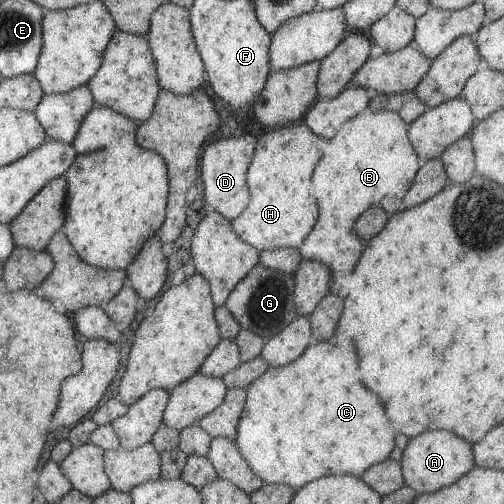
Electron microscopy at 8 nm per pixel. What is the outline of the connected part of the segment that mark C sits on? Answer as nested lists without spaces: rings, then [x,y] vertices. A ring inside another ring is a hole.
[[[312,341],[294,361],[267,370],[244,389],[244,412],[234,438],[239,454],[263,483],[301,488],[305,483],[329,475],[360,477],[367,468],[380,463],[393,450],[396,435],[375,398],[353,374],[345,370],[347,352],[333,346],[337,341]]]

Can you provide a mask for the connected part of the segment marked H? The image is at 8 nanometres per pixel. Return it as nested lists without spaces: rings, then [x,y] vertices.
[[[305,124],[269,130],[256,140],[254,153],[246,170],[249,204],[230,222],[233,232],[244,243],[258,251],[281,247],[299,248],[311,232],[317,218],[315,192],[311,192],[311,176],[315,176],[315,160],[323,156],[327,139],[311,132]]]

